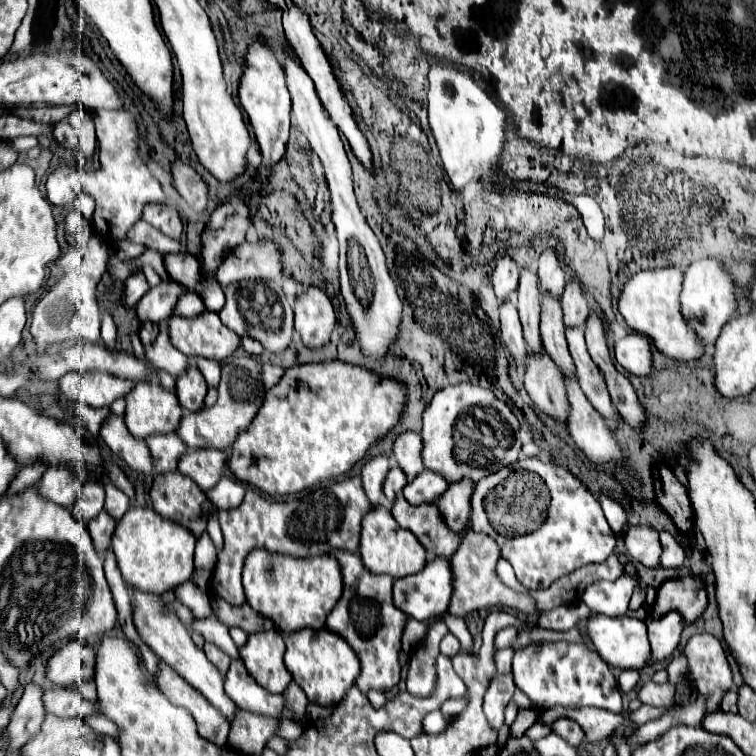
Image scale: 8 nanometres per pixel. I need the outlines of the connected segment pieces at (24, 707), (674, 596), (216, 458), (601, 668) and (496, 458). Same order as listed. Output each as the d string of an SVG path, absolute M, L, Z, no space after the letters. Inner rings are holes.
M27 683L11 723L3 729L3 735L11 739L11 749L21 749L29 741L29 737L35 737L35 733L39 733L39 725L43 725L41 721L45 715L43 687Z
M677 577L665 581L657 591L657 601L653 605L653 617L661 617L669 611L679 611L685 619L685 623L697 621L709 605L709 597L705 591L705 583L695 577Z
M195 449L179 459L179 471L191 477L199 489L209 491L221 479L223 467L227 467L227 455L219 449Z
M543 643L539 647L529 645L519 649L513 657L513 677L515 685L525 691L531 703L549 709L549 707L601 707L613 713L621 711L621 691L617 679L611 675L607 663L595 653L589 645L577 643Z
M459 383L449 385L435 393L433 401L423 413L423 463L427 469L443 475L449 483L469 477L471 481L481 481L483 477L497 473L513 461L505 461L507 451L515 443L515 431L519 429L519 419L513 409L495 397L491 389ZM471 411L485 411L479 419L469 419Z

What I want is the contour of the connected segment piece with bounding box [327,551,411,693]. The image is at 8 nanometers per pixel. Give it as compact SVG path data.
M333 551L333 555L341 563L345 591L339 603L335 605L335 609L327 617L327 629L345 637L347 643L357 653L363 673L359 675L355 685L363 693L371 689L379 689L383 693L391 691L401 679L401 665L399 665L401 639L403 639L403 629L407 621L411 619L405 613L399 613L399 609L395 609L395 603L391 601L391 581L395 579L387 575L367 573L365 565L361 563L359 553Z

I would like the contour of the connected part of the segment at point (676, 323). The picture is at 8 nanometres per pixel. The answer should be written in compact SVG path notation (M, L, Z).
M667 267L667 269L653 269L653 271L639 271L637 275L633 275L619 297L619 313L625 317L627 325L633 331L643 333L645 337L649 337L651 341L655 341L655 347L665 353L671 359L677 361L697 361L703 357L705 349L703 343L695 337L695 331L691 329L691 325L687 325L687 321L683 321L683 313L679 313L679 291L681 291L681 283L683 283L683 271L677 267Z

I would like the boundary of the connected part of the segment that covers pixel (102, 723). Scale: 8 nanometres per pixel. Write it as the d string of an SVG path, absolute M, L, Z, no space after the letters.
M95 715L95 717L87 717L85 723L93 729L99 729L99 733L111 737L115 743L119 743L119 725L115 721L111 721L109 717L101 717L101 715L97 717Z

